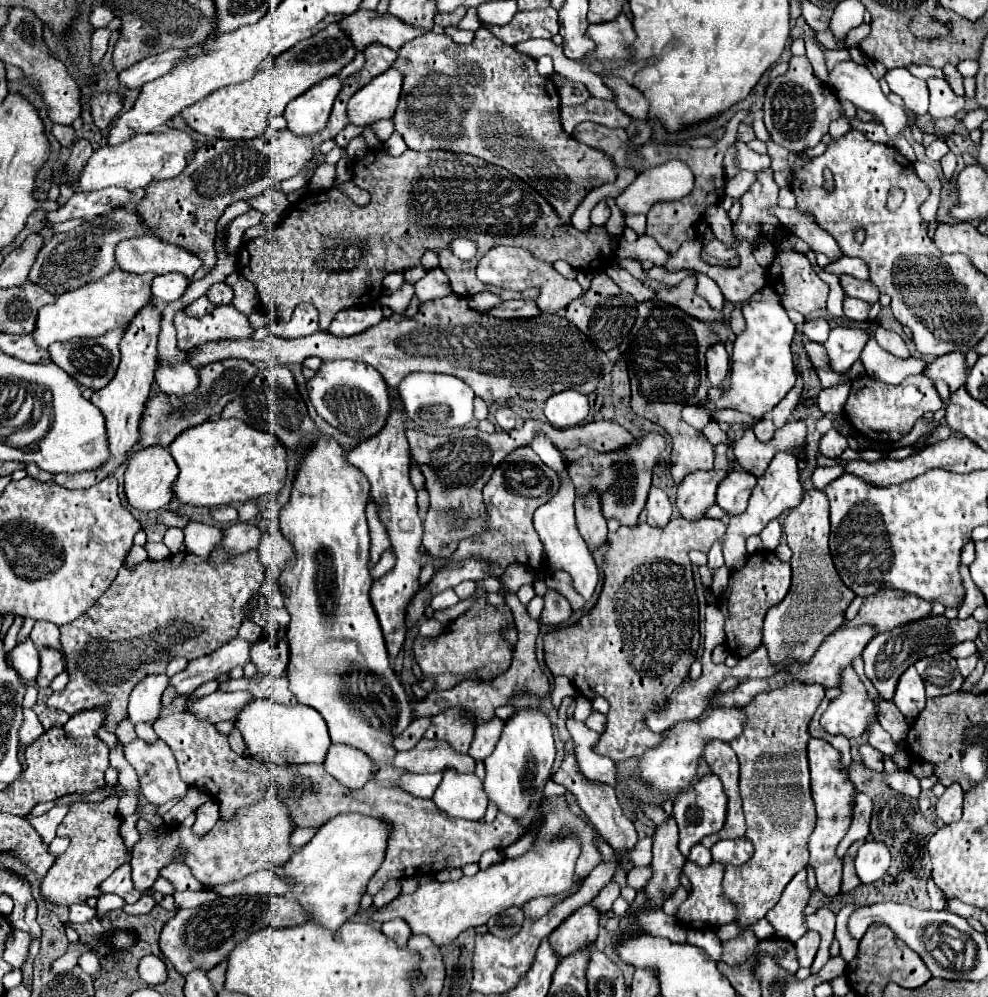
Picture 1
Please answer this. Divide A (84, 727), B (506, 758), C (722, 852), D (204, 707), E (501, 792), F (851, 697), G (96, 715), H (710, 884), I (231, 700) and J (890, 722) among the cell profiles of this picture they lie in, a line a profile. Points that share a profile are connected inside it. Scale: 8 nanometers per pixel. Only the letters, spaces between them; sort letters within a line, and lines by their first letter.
A G
B E
C
D I
F
H
J

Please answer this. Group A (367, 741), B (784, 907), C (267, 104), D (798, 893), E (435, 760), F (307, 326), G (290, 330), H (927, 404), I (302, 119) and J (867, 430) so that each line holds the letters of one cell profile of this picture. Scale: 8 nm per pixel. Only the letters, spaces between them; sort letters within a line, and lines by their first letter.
A
B D
C
E
F G
H J
I

